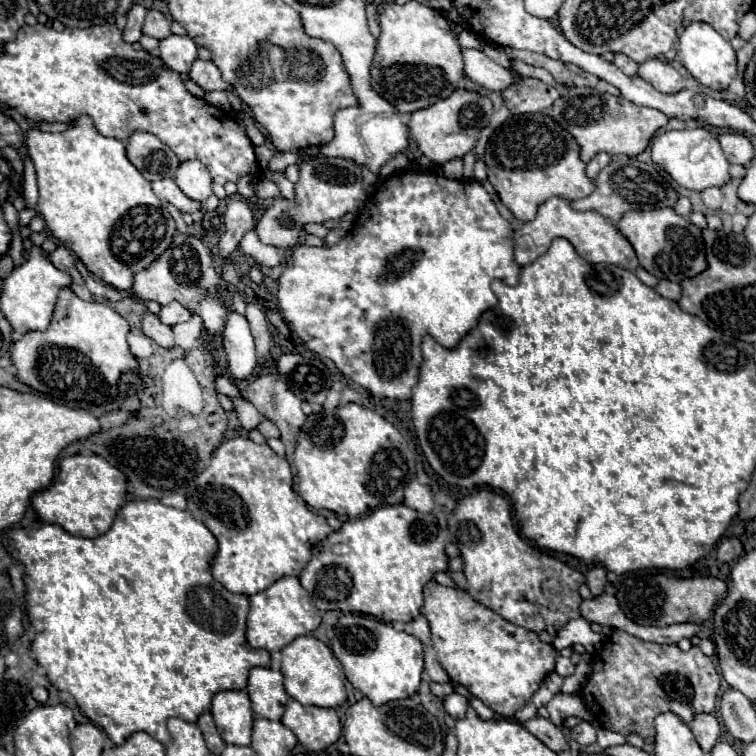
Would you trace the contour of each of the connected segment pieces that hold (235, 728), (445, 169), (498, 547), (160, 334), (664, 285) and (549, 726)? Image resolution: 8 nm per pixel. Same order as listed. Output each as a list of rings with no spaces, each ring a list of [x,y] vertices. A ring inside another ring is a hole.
[[[226,690],[214,694],[210,714],[226,744],[250,744],[254,714],[250,710],[250,698],[244,690]]]
[[[462,158],[450,160],[448,164],[442,166],[442,174],[444,174],[446,178],[456,178],[456,180],[460,180],[460,178],[462,178],[462,166],[464,166]]]
[[[480,488],[474,494],[464,496],[448,518],[448,530],[458,544],[464,562],[464,574],[470,590],[468,594],[512,624],[532,632],[546,630],[554,636],[556,622],[560,630],[566,622],[580,616],[578,606],[582,598],[578,588],[586,582],[586,578],[578,570],[520,538],[510,514],[510,504],[500,492]]]
[[[146,312],[142,316],[142,332],[152,338],[156,344],[164,346],[164,348],[172,348],[174,346],[174,334],[172,334],[172,328],[162,324],[160,318],[152,312]]]
[[[660,280],[654,290],[656,290],[658,294],[662,294],[664,298],[680,300],[680,284],[674,284],[674,282],[670,282],[670,280]]]
[[[534,716],[532,720],[524,722],[524,728],[526,728],[528,732],[532,732],[538,740],[542,740],[542,742],[544,742],[550,750],[554,750],[554,752],[562,752],[562,750],[568,748],[562,732],[560,732],[550,720],[546,720],[546,718]]]

